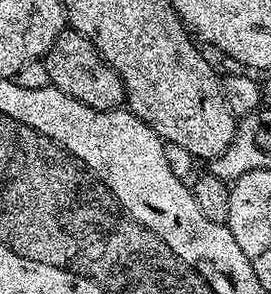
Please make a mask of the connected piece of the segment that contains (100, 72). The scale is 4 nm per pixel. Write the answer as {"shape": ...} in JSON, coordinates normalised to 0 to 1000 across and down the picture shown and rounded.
{"shape":[[[240,95],[236,109],[214,119],[214,133],[199,133],[155,204],[181,255],[181,293],[229,310],[247,330],[288,337],[288,350],[351,371],[421,374],[439,374],[461,354],[450,269],[428,252],[421,228],[391,214],[347,146],[332,146],[332,133],[317,133],[277,99]]]}

